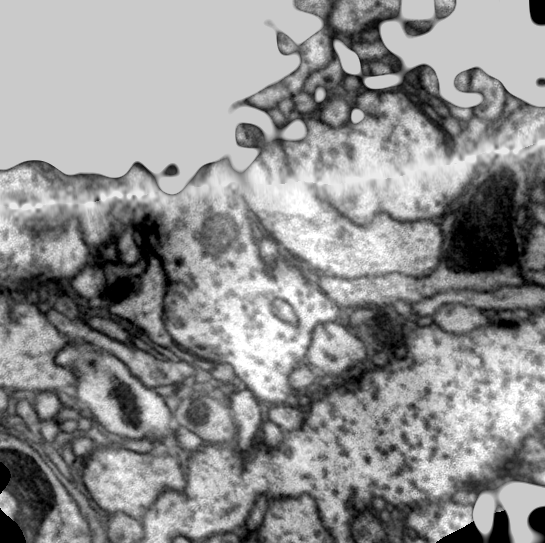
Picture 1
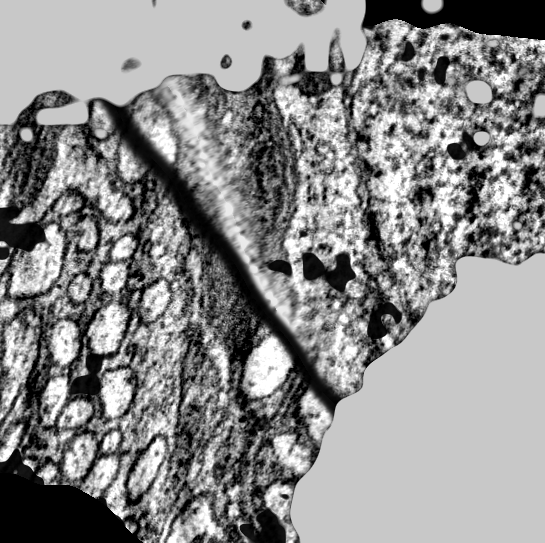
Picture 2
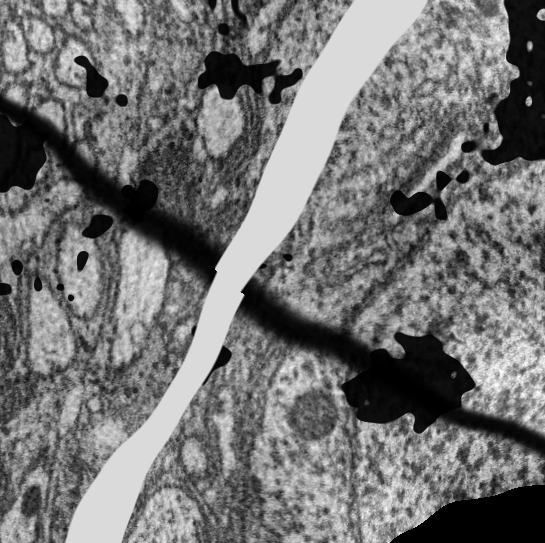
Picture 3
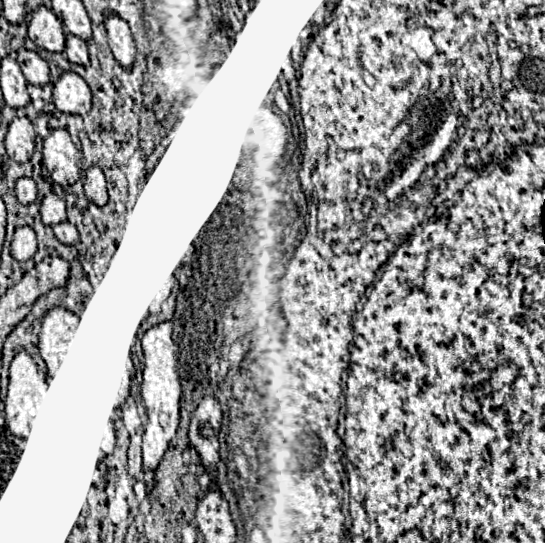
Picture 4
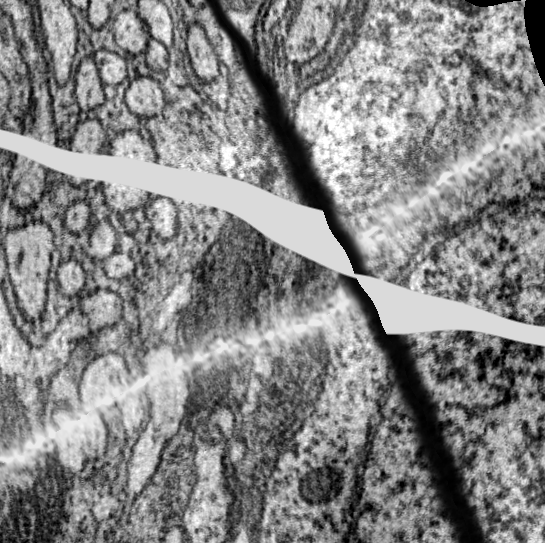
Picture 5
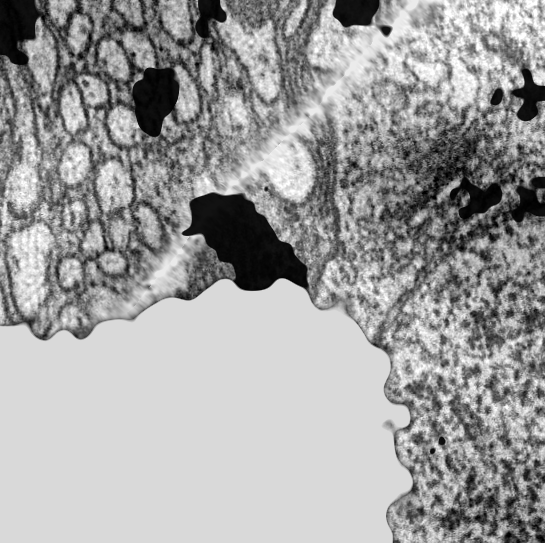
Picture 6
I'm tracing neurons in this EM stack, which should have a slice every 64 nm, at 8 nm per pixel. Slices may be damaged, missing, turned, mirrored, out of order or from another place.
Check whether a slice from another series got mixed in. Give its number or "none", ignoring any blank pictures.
1

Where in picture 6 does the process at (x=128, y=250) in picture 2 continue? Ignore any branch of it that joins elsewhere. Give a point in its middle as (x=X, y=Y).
(x=112, y=261)

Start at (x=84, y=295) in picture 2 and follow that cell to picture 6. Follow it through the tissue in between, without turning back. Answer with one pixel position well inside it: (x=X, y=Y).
(x=75, y=214)

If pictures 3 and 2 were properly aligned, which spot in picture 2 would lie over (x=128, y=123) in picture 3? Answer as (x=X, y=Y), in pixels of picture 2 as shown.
(x=184, y=344)

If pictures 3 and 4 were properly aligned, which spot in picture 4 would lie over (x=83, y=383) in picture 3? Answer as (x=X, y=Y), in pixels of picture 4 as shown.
(x=126, y=469)

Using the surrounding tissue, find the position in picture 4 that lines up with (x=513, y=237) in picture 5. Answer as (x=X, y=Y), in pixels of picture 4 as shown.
(x=515, y=190)

